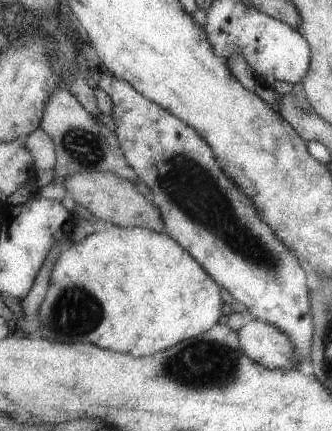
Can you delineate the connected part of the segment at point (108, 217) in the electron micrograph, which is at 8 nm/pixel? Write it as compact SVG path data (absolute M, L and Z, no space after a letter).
M82 172L72 176L64 186L80 206L84 206L94 218L100 218L106 224L116 224L122 228L148 228L156 232L166 230L164 214L154 204L154 200L150 202L142 192L138 192L132 180L126 180L114 172Z

